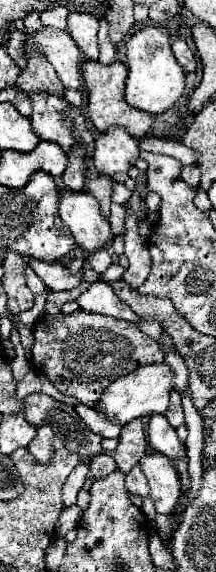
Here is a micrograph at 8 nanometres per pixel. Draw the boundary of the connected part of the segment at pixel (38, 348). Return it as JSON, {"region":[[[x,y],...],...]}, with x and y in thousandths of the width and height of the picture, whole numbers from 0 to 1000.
{"region":[[[394,542],[264,552],[208,549],[199,559],[153,573],[153,584],[153,643],[199,650],[273,685],[347,692],[412,713],[449,706],[468,685],[523,664],[634,647],[644,640],[755,633],[755,615],[727,598],[662,584],[634,566],[468,549],[412,549]]]}

